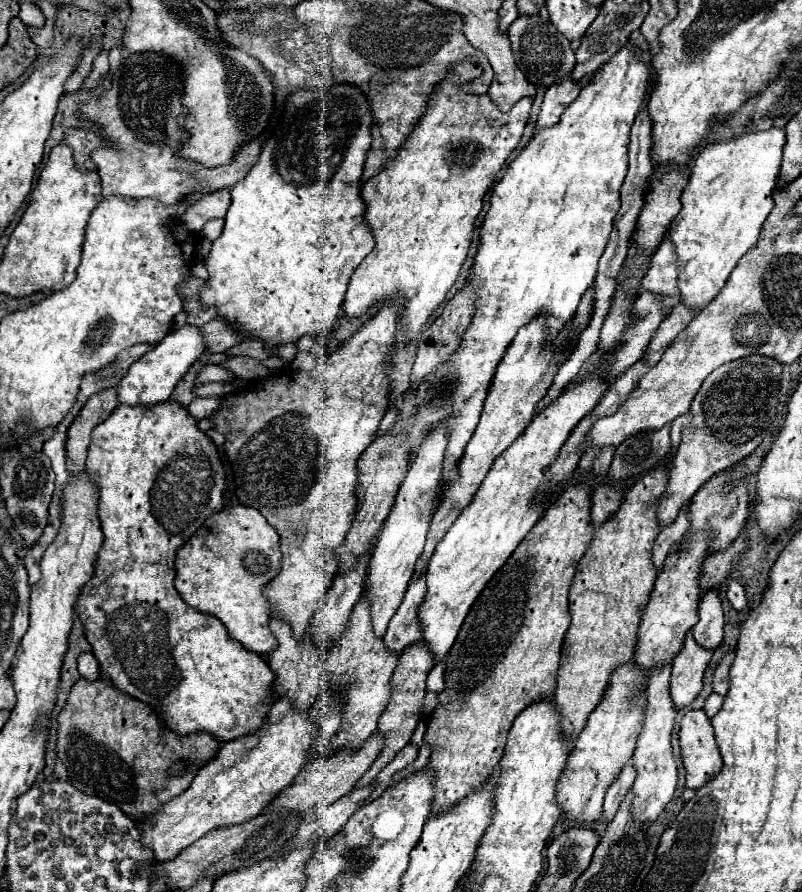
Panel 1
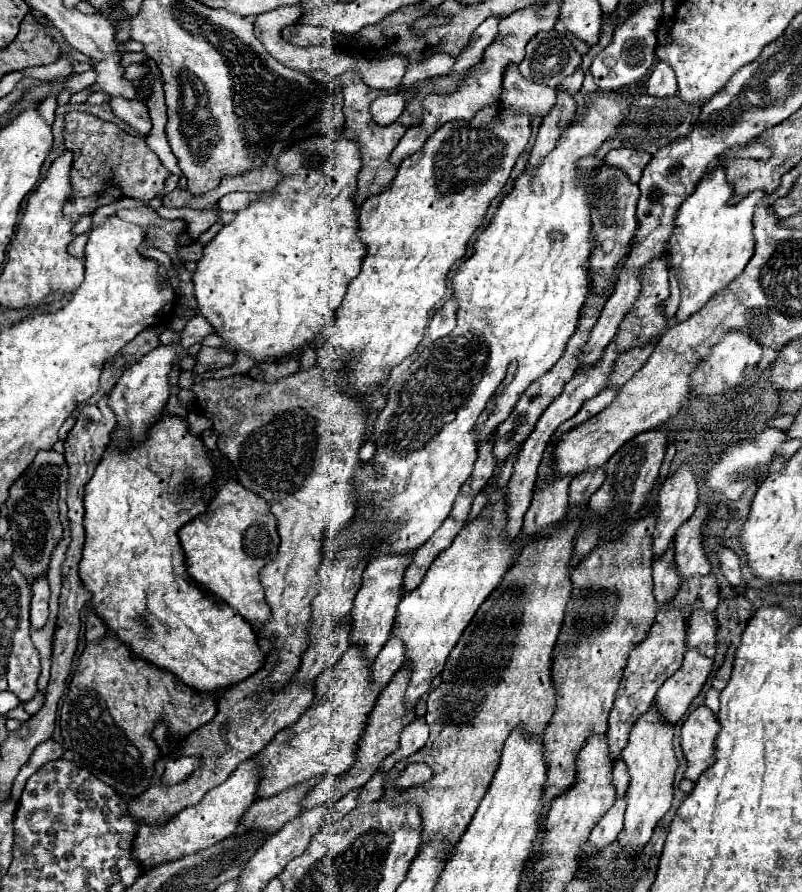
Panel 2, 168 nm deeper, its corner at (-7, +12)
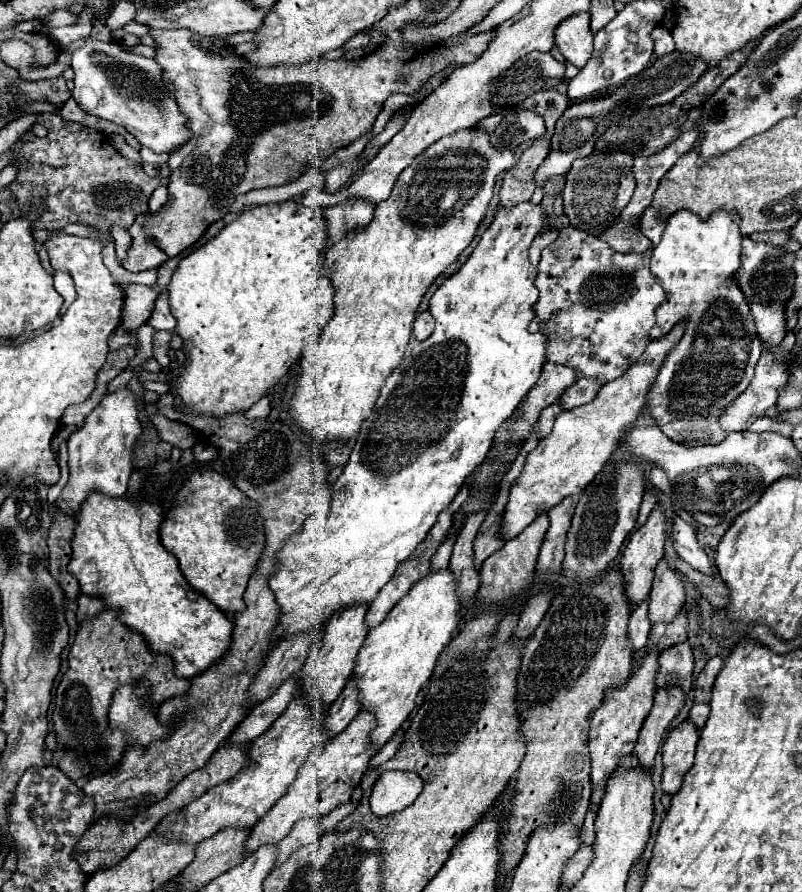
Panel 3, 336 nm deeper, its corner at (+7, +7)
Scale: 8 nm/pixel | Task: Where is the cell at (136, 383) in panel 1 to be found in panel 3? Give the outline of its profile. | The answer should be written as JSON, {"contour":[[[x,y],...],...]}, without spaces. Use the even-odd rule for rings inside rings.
{"contour":[[[119,387],[113,393],[105,393],[101,403],[85,419],[85,425],[77,429],[67,441],[69,483],[57,499],[57,507],[61,511],[75,513],[91,491],[121,497],[127,491],[127,483],[133,473],[133,447],[141,431],[143,425],[139,421],[139,409],[133,391],[129,387]]]}

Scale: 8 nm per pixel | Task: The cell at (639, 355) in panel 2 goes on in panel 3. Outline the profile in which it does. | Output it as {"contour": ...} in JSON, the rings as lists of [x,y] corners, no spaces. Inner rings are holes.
{"contour":[[[581,377],[567,389],[567,393],[563,393],[561,405],[565,409],[573,409],[573,407],[585,405],[585,403],[595,399],[595,395],[599,393],[601,385],[603,383],[599,381],[599,377]]]}

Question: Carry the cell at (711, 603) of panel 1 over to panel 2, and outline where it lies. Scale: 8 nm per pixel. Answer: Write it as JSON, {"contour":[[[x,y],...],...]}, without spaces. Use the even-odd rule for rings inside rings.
{"contour":[[[693,612],[687,618],[687,650],[697,648],[703,656],[715,656],[715,614]]]}

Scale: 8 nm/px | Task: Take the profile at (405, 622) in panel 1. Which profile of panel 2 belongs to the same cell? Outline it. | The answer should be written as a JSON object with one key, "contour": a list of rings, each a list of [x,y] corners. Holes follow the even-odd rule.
{"contour":[[[391,636],[371,666],[371,674],[375,676],[375,680],[379,680],[379,684],[387,686],[393,674],[405,664],[403,652],[405,652],[403,642],[397,636]]]}

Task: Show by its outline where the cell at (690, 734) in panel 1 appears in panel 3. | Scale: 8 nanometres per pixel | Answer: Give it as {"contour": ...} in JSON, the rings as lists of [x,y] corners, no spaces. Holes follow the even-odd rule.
{"contour":[[[691,719],[673,727],[663,743],[663,791],[675,795],[685,773],[693,767],[699,729]]]}

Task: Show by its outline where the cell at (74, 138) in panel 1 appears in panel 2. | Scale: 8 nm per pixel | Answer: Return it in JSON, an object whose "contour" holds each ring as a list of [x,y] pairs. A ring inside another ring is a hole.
{"contour":[[[67,112],[65,114],[65,150],[73,154],[71,170],[71,196],[63,214],[71,222],[77,222],[81,216],[95,212],[99,206],[131,198],[139,202],[151,202],[165,194],[163,186],[171,172],[165,170],[155,152],[145,144],[145,138],[137,138],[121,130],[113,122],[105,122],[87,112]]]}

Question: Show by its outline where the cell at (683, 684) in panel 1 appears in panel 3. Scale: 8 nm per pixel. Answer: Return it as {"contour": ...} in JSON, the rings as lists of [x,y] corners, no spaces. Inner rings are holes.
{"contour":[[[667,685],[667,687],[657,689],[653,707],[643,721],[643,727],[639,731],[639,739],[635,745],[635,753],[639,757],[641,767],[645,767],[645,769],[653,767],[653,759],[663,741],[663,735],[665,735],[669,723],[681,711],[683,703],[685,703],[685,693],[679,685]]]}

